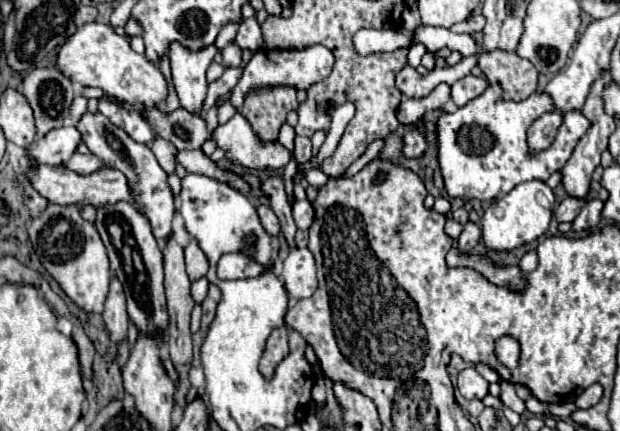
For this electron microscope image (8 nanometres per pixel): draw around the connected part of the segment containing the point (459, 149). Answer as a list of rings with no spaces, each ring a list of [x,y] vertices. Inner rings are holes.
[[[494,83],[488,85],[480,97],[472,99],[454,113],[440,115],[436,123],[438,165],[444,177],[446,193],[460,199],[492,201],[508,195],[518,183],[530,179],[546,181],[552,173],[558,173],[570,159],[578,139],[582,139],[582,135],[588,131],[590,121],[582,115],[582,109],[566,111],[566,115],[562,115],[562,127],[558,127],[554,143],[540,153],[532,153],[528,149],[528,127],[534,123],[534,119],[554,109],[554,99],[550,99],[546,91],[534,93],[516,103],[502,99],[502,87]],[[478,135],[486,135],[486,147],[478,147],[478,143],[482,143]]]

